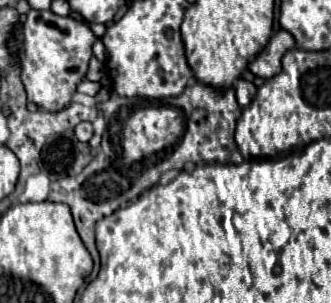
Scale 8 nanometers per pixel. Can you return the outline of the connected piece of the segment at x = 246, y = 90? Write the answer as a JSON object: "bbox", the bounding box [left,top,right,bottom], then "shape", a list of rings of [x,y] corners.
{"bbox":[234,79,257,107],"shape":[[[238,79],[234,85],[234,91],[236,91],[236,99],[238,99],[240,107],[248,107],[256,95],[257,88],[254,87],[254,83],[246,81],[246,79]]]}

